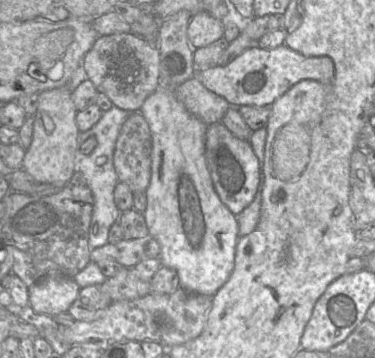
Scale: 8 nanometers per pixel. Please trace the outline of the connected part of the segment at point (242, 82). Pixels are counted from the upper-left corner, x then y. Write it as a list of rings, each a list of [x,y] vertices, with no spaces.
[[[253,44],[227,65],[197,68],[195,76],[210,91],[225,98],[231,106],[264,106],[287,92],[299,81],[312,79],[322,84],[333,84],[335,65],[331,58],[304,56],[285,44],[274,49],[263,49]]]

